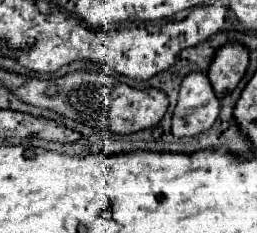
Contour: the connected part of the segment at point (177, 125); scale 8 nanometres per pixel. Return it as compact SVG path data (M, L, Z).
M190 71L182 85L172 117L172 133L192 137L210 129L220 113L220 101L202 71Z

